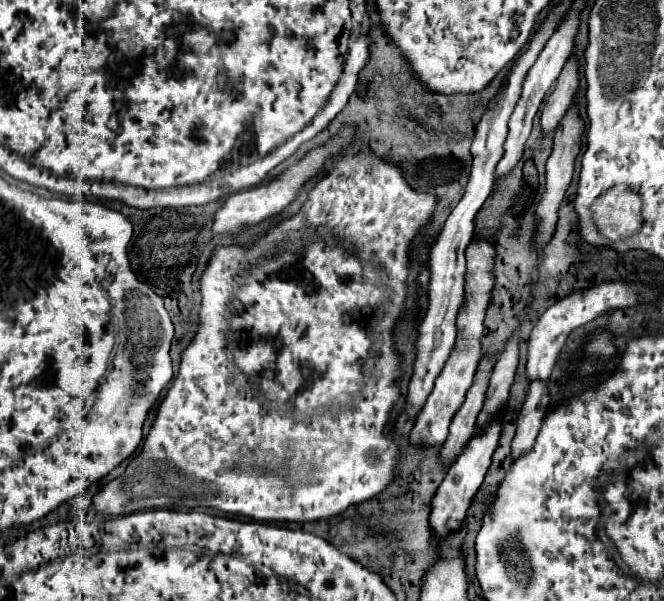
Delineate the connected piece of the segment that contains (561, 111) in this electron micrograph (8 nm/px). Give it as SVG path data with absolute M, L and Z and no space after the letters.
M570 56L566 66L560 72L554 92L548 96L540 114L540 128L544 136L556 132L556 128L560 126L564 114L568 112L572 104L576 88L578 88L578 68L576 68L576 58Z

